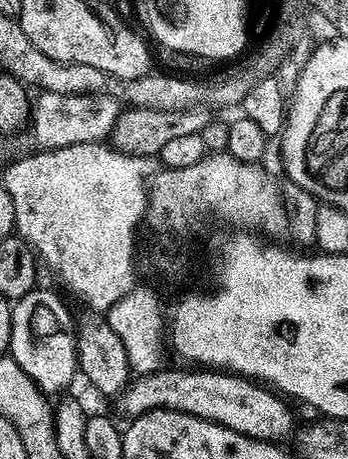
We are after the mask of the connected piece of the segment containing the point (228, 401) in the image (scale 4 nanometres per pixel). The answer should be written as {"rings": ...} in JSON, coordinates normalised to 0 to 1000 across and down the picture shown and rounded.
{"rings":[[[471,804],[440,810],[434,817],[402,817],[379,824],[353,843],[339,863],[342,887],[365,902],[365,908],[414,904],[431,895],[451,895],[466,887],[486,895],[517,895],[543,904],[563,904],[580,913],[612,917],[624,926],[647,926],[670,935],[670,943],[693,943],[718,956],[750,956],[759,965],[790,965],[807,961],[836,935],[851,928],[836,895],[813,869],[799,869],[779,854],[764,852],[764,841],[747,839],[724,824],[701,821],[672,813],[655,813],[638,804],[549,804],[560,808],[491,808]]]}

